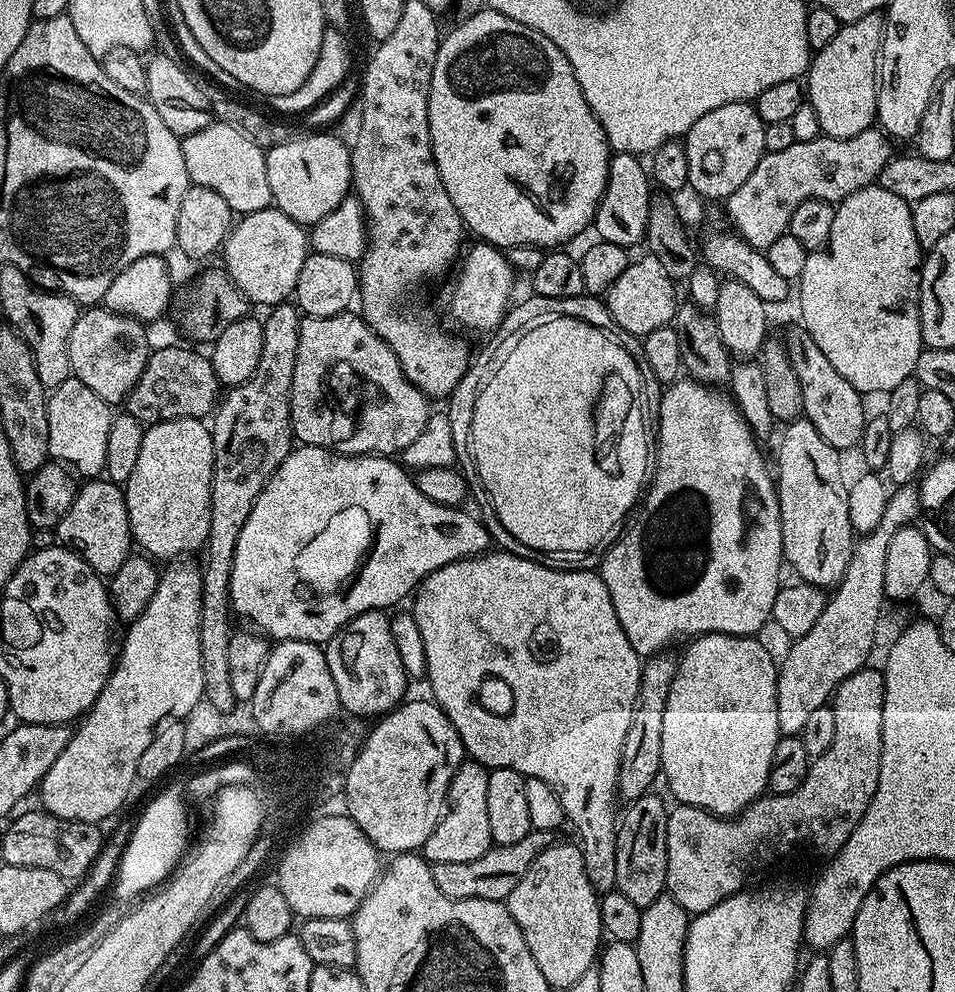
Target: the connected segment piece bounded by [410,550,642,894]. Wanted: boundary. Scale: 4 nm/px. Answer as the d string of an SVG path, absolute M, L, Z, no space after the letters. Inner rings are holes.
M489 550L434 570L418 585L410 603L412 617L414 622L418 622L422 646L426 650L426 684L432 687L431 699L444 711L446 718L450 718L454 730L458 730L458 738L464 744L465 753L489 770L509 768L518 770L518 774L525 778L538 778L538 782L546 782L546 786L550 786L550 790L558 794L558 802L562 802L565 821L569 825L573 824L580 835L578 843L586 874L590 878L590 886L598 894L613 891L618 874L618 774L626 730L630 730L630 722L636 709L642 658L634 650L634 646L630 646L630 638L626 638L626 630L622 630L622 622L618 622L618 614L614 614L614 602L610 602L610 590L606 590L606 582L602 582L595 571L563 572L560 568L547 568L536 560L515 556L512 552Z

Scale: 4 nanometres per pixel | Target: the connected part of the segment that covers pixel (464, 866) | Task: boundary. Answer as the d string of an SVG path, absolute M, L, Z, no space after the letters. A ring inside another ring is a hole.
M533 830L514 842L510 846L501 844L493 846L482 854L482 858L474 858L474 862L438 862L432 865L434 883L442 894L450 898L486 898L487 900L507 901L508 895L518 886L522 874L530 870L530 862L549 844L553 843L554 836L550 832L537 832Z

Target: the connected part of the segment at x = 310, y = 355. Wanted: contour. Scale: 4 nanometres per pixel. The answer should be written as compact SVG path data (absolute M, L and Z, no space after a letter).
M349 310L333 316L304 316L301 319L298 354L294 362L294 378L292 379L292 434L301 445L313 444L319 448L330 448L333 452L341 452L344 456L387 456L392 458L403 453L404 448L410 446L410 442L414 442L418 434L422 434L430 415L428 404L430 404L429 397L425 396L422 390L418 390L418 386L410 383L406 374L402 374L402 366L398 358L394 358L394 350L390 350L390 346L386 346L386 342L382 342L382 338L374 334L374 330L364 321L363 316Z

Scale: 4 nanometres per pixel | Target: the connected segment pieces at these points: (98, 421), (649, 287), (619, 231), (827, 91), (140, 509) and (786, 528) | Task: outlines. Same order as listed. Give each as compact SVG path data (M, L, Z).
M69 378L51 389L48 398L48 454L53 461L80 478L96 478L104 472L106 438L110 435L113 405L107 404L86 382Z
M643 255L629 262L626 270L618 274L618 280L614 282L614 286L610 286L606 294L606 303L617 329L641 338L650 334L650 330L669 327L673 323L678 307L675 288L677 285L674 280L668 276L656 256Z
M632 152L615 153L608 161L606 188L600 201L596 203L595 235L606 242L614 242L614 246L629 250L635 249L635 244L643 245L653 195L654 184L645 161Z
M871 12L854 22L841 24L833 40L811 57L806 73L806 100L814 106L814 114L818 114L818 126L823 135L839 140L854 138L854 134L862 134L862 130L873 127L882 37L883 15Z
M187 416L145 427L134 474L123 485L132 539L141 553L156 562L172 562L207 545L213 474L212 429L203 419Z
M806 418L793 420L783 425L784 433L780 436L780 453L776 456L776 464L774 460L774 476L776 479L776 497L780 499L780 521L782 522L782 542L784 543L784 559L790 565L796 567L796 572L801 581L805 584L813 584L825 590L835 589L840 583L840 579L846 574L846 566L850 566L850 554L852 553L852 545L854 543L854 533L852 531L852 523L850 522L850 506L848 505L848 484L844 480L844 468L840 465L841 453L834 446L830 446L830 442L826 442L822 438L822 434L818 434L818 430L814 430L814 426Z

